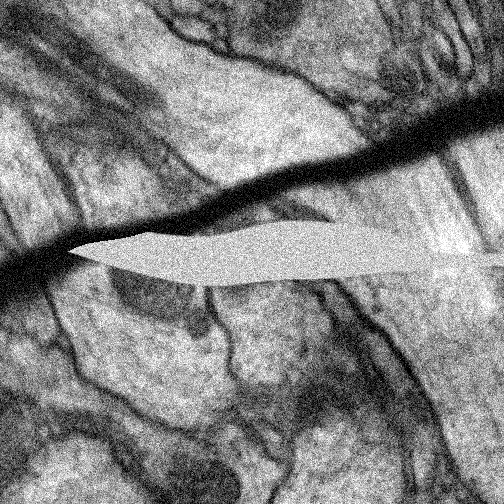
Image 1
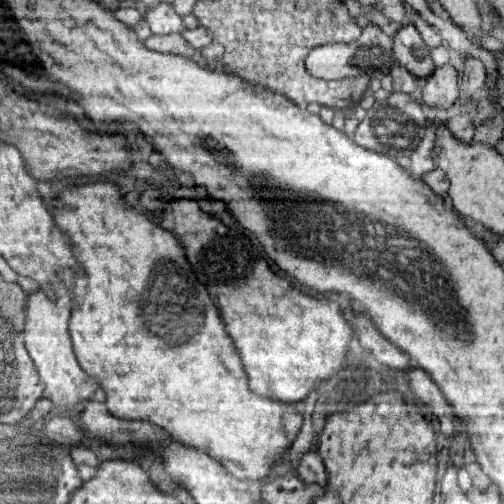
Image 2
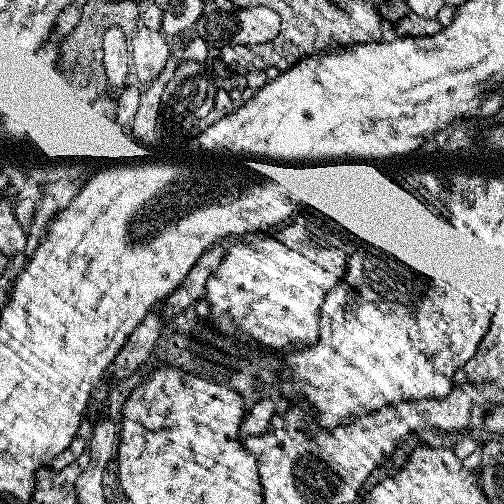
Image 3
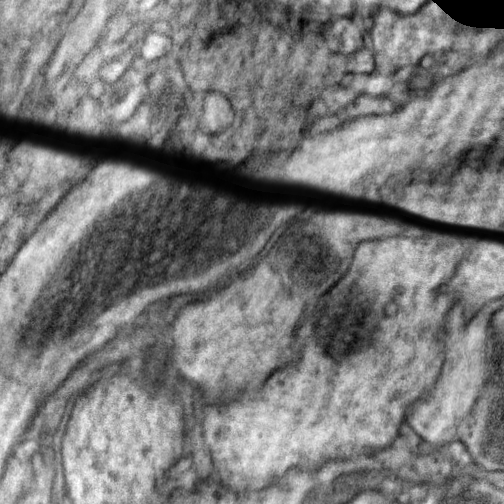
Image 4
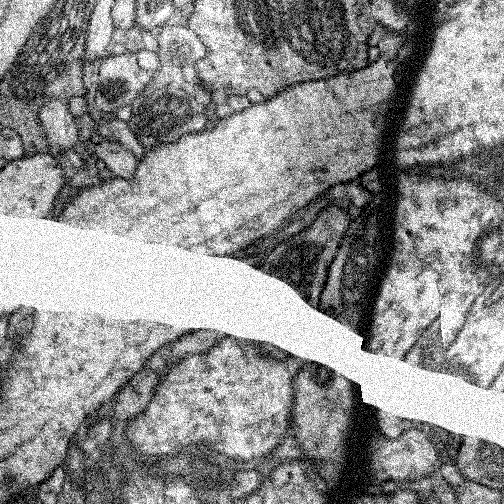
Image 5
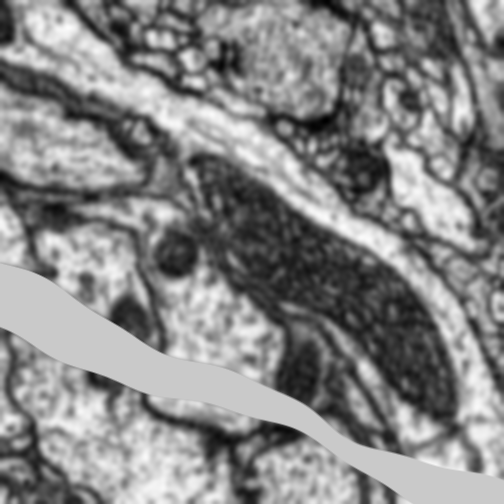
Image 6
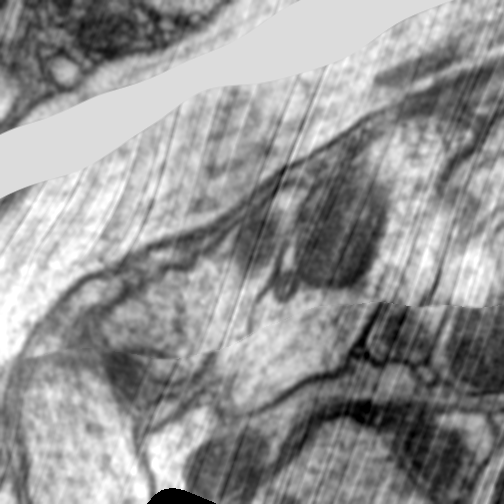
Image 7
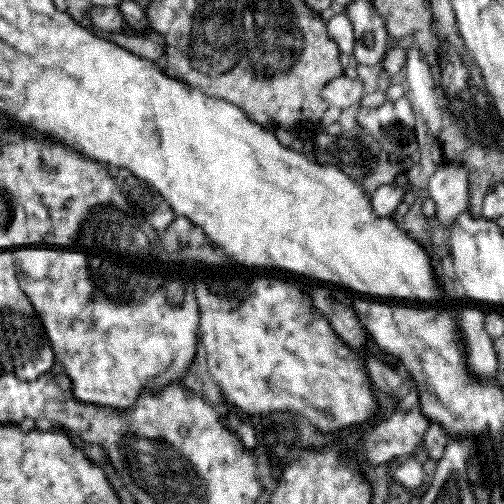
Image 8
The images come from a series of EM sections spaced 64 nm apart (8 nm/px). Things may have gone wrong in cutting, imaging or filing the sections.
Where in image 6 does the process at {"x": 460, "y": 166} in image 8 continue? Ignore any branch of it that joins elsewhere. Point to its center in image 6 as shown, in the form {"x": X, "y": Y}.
{"x": 439, "y": 95}

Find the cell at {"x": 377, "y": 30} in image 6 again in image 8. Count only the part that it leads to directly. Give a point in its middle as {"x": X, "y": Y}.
{"x": 340, "y": 28}

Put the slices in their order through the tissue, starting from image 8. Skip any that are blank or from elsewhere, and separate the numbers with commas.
8, 5, 7, 1, 3, 2, 4, 6

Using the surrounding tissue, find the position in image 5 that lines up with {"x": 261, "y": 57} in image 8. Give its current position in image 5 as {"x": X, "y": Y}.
{"x": 272, "y": 38}

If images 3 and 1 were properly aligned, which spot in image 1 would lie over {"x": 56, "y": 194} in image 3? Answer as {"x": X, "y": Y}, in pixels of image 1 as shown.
{"x": 500, "y": 232}

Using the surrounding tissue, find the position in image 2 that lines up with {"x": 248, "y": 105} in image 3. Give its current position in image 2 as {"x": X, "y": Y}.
{"x": 336, "y": 133}

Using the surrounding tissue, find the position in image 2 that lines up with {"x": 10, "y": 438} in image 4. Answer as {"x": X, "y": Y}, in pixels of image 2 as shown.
{"x": 492, "y": 461}

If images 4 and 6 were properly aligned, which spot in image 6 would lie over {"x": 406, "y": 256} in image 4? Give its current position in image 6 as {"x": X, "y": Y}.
{"x": 84, "y": 240}

